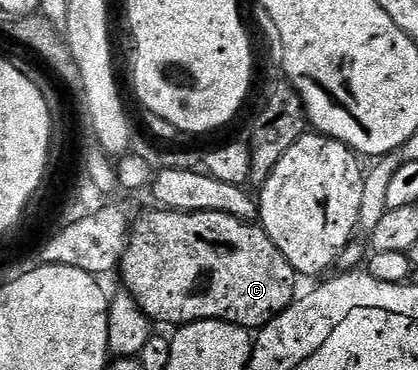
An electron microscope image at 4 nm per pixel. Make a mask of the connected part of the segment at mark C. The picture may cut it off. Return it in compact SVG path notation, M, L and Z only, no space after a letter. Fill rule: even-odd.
M151 208L148 214L134 219L121 263L126 293L135 299L152 323L168 322L171 328L191 322L217 320L252 332L269 325L297 297L295 269L281 256L277 244L269 240L262 226L242 222L225 212L182 214Z

